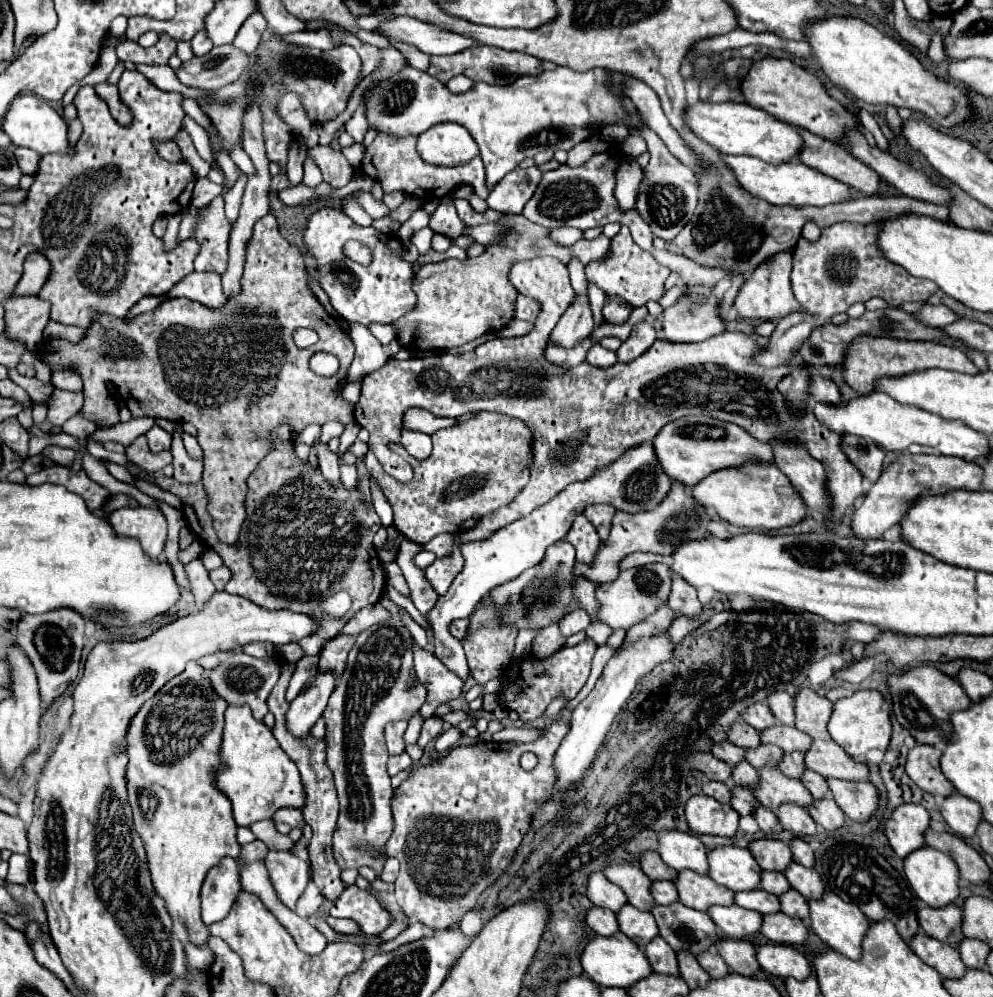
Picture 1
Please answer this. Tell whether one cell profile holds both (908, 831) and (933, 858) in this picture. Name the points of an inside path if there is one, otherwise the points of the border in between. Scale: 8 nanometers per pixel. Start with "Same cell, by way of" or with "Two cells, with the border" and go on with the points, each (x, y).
Two cells, with the border (903, 859), (905, 859), (905, 857), (907, 857), (907, 855), (909, 855), (911, 851), (919, 849), (919, 847), (924, 847), (926, 844)

